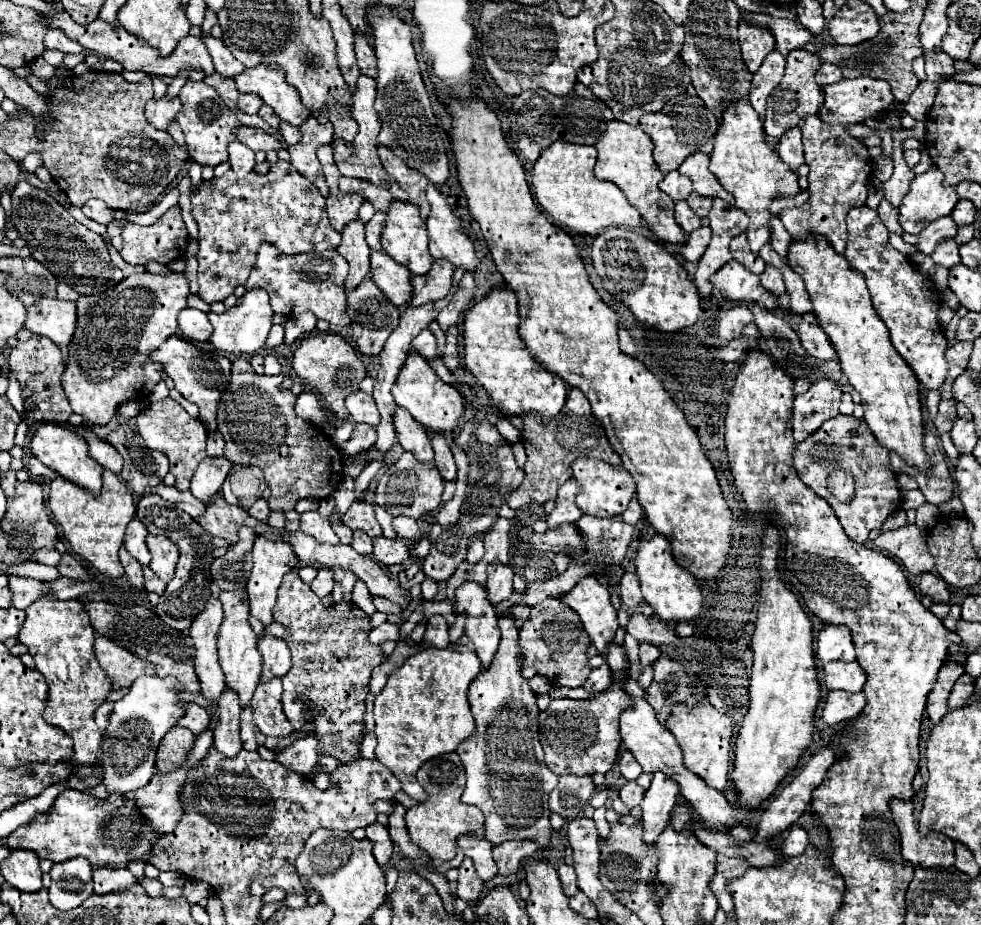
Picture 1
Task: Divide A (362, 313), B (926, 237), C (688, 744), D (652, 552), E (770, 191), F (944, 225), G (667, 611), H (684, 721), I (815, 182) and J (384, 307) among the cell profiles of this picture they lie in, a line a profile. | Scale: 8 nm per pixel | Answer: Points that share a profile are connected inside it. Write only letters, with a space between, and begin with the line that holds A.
A J
B F
C H
D G
E
I

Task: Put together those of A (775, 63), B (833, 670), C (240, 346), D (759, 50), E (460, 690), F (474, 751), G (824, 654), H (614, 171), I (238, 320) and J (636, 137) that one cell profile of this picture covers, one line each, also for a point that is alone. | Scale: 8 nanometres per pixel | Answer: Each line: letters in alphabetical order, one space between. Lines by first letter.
A
B
C I
D
E
F
G
H J

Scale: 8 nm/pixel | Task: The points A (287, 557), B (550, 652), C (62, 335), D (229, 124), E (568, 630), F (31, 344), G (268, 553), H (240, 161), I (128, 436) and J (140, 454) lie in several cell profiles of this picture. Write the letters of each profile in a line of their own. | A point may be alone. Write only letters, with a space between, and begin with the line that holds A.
A G
B E
C
D
F
H
I J

